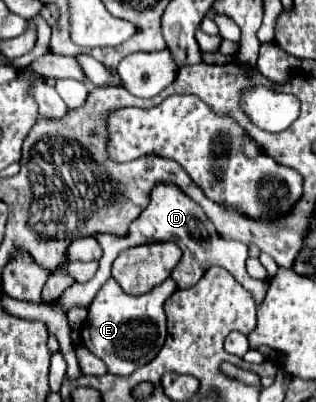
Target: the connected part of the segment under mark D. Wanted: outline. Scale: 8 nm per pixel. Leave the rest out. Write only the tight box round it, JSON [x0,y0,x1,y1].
[56,182,267,310]

